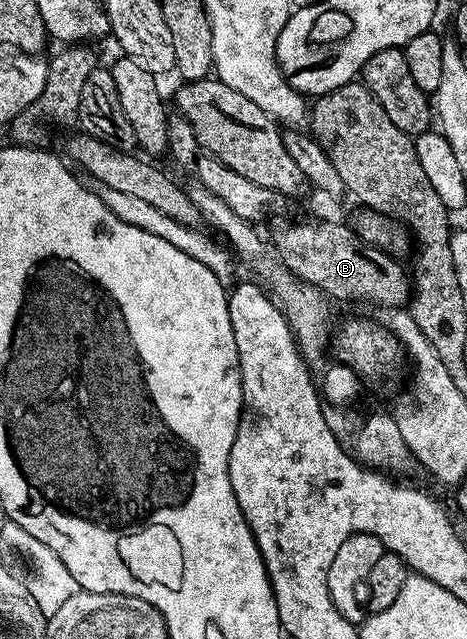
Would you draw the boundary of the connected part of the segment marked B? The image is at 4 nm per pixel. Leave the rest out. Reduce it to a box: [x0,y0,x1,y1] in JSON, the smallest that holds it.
[270,221,412,311]

